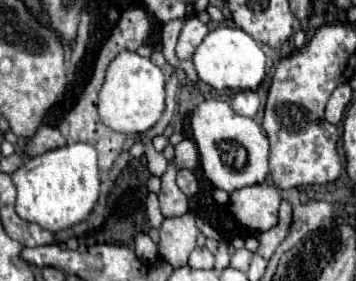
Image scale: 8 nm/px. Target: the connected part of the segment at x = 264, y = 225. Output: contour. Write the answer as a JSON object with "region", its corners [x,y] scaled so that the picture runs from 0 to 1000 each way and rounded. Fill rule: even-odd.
{"region":[[[728,655],[649,690],[643,747],[694,811],[750,826],[784,797],[789,690],[772,662]]]}

